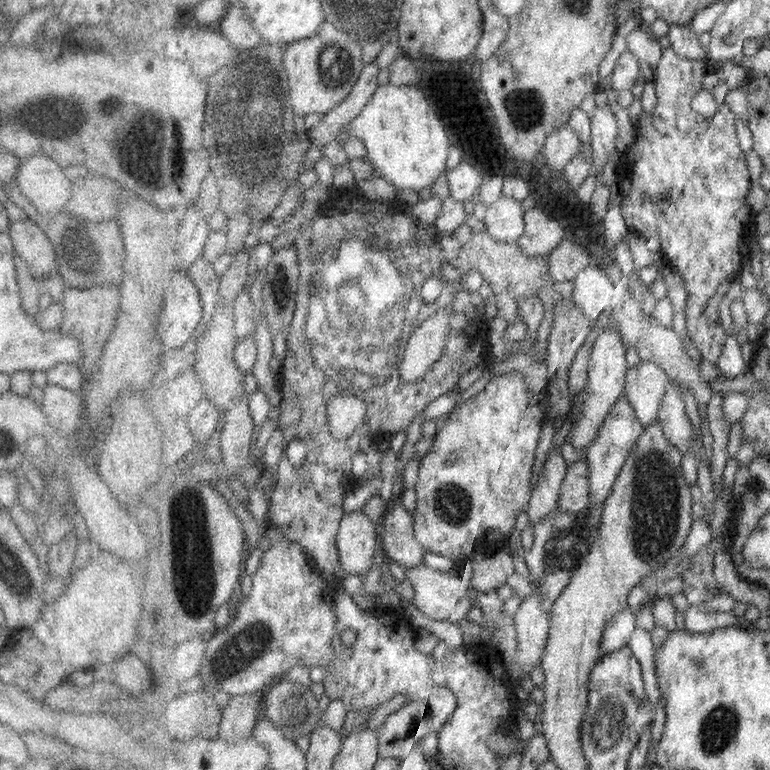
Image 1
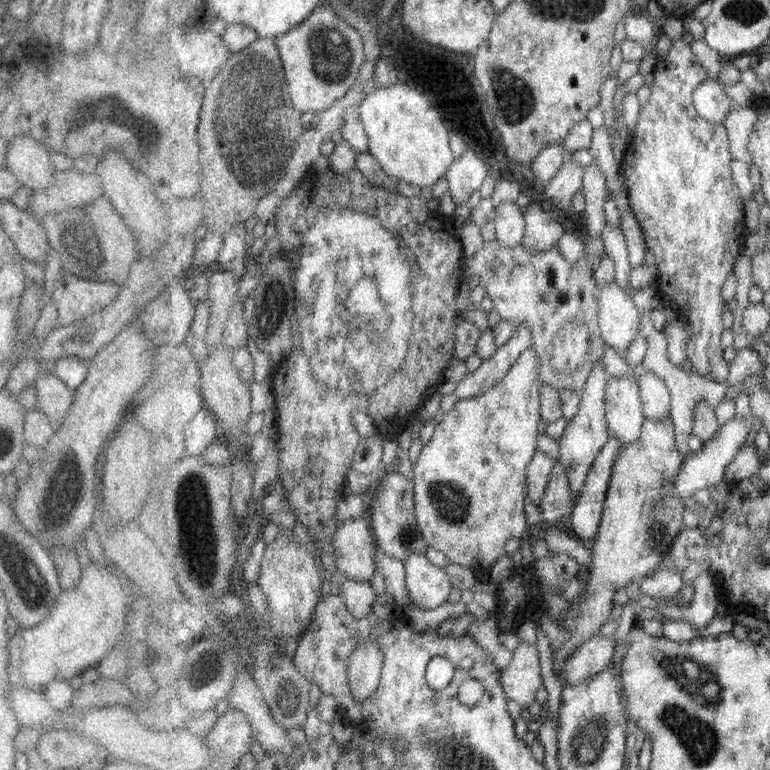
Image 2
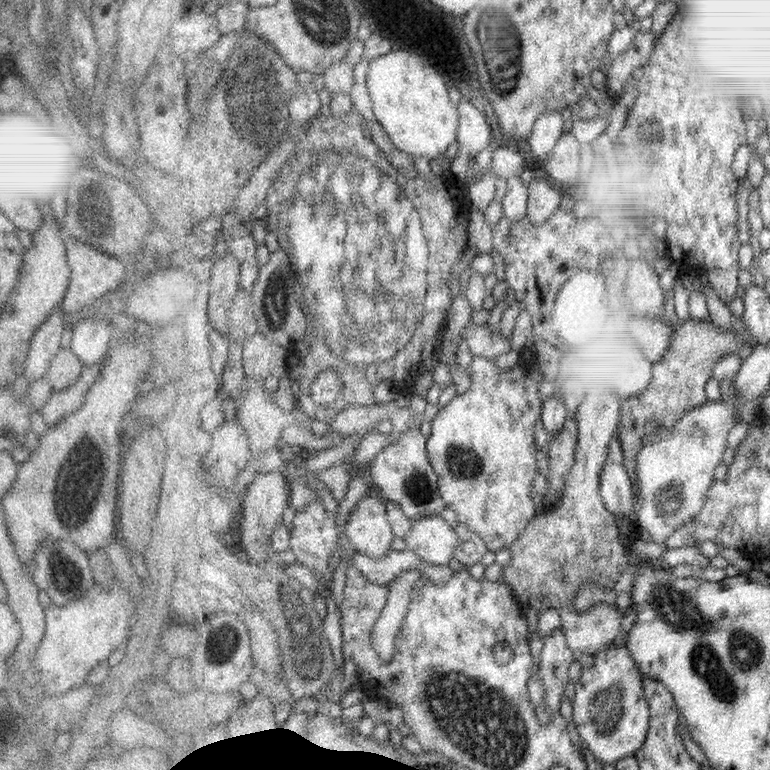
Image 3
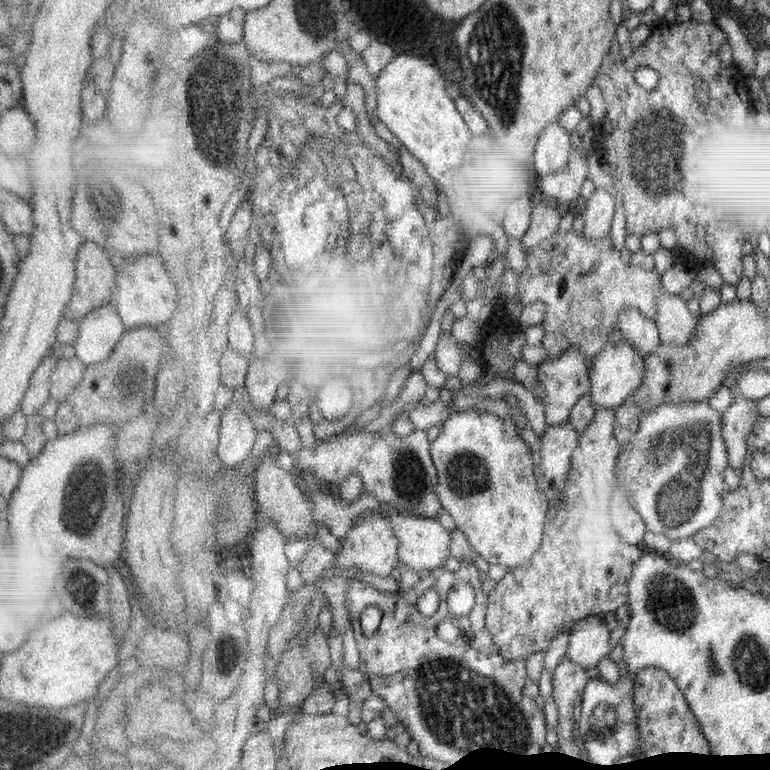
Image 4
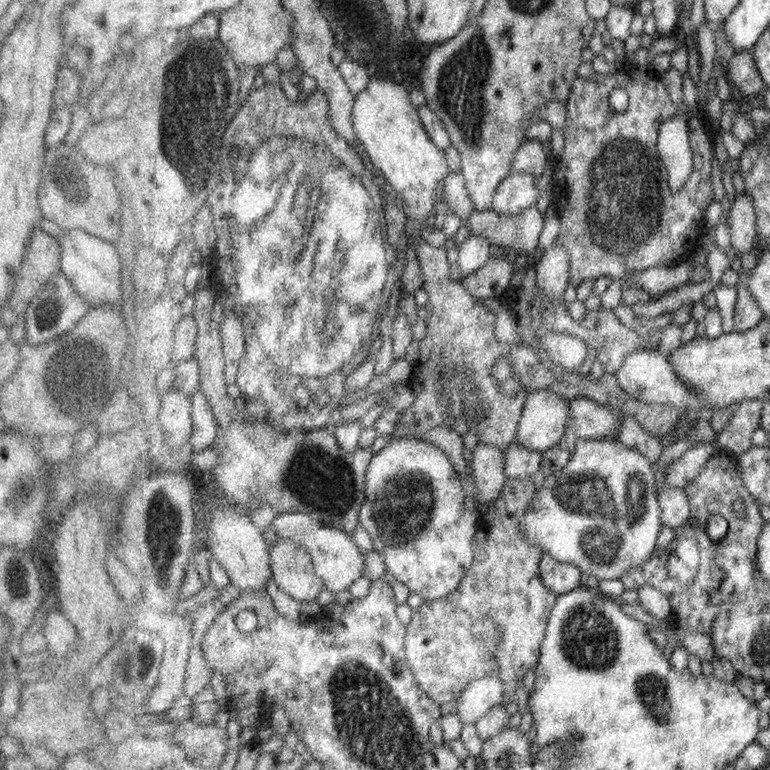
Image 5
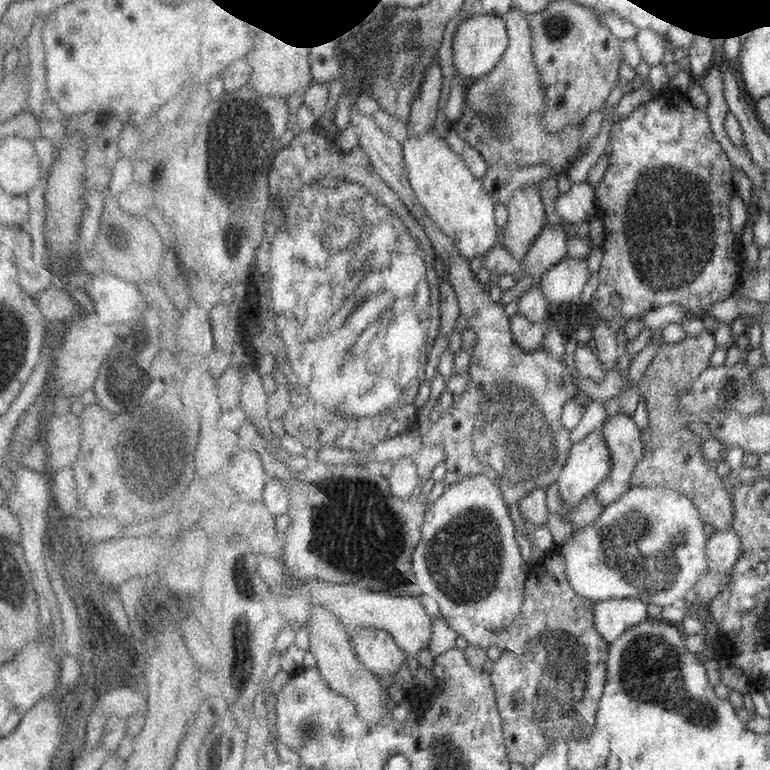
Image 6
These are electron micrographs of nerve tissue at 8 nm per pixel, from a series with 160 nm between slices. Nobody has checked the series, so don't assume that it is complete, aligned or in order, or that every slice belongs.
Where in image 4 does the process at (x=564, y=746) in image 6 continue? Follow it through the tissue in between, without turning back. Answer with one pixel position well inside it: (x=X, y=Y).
(x=589, y=644)

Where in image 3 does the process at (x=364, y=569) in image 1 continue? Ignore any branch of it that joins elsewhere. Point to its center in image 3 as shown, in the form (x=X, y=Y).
(x=368, y=529)

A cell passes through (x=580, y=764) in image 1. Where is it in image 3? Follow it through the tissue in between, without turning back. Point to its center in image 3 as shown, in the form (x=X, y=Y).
(x=680, y=380)

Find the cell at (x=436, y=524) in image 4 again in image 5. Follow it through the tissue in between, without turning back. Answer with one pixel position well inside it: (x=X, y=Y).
(x=338, y=561)

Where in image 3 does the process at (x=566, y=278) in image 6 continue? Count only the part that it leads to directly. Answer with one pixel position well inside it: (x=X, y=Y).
(x=563, y=168)

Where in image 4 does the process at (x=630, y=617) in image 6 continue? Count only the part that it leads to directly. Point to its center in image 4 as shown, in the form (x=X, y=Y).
(x=631, y=527)

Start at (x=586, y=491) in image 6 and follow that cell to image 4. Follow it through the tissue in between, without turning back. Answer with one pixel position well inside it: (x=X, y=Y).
(x=620, y=369)

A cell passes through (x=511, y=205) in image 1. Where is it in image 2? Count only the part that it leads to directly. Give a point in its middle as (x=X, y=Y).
(x=509, y=222)

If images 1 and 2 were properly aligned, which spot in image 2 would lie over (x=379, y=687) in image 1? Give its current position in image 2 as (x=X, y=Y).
(x=383, y=678)

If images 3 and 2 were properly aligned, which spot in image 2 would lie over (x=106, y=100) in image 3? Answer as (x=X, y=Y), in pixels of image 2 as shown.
(x=100, y=125)

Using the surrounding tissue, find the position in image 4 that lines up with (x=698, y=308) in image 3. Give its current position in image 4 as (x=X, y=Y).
(x=706, y=308)

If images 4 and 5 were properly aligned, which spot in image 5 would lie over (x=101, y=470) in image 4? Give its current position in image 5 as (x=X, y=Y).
(x=42, y=456)

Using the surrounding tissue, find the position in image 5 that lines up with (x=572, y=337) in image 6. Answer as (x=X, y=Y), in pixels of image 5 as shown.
(x=519, y=301)

